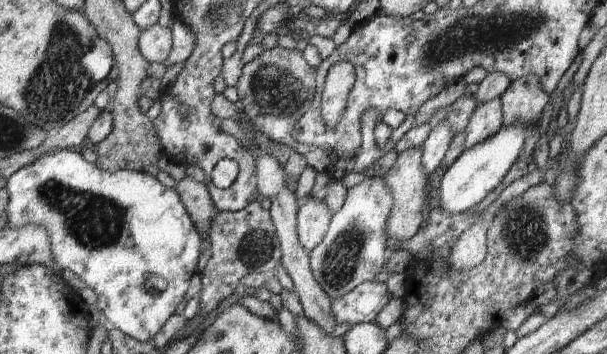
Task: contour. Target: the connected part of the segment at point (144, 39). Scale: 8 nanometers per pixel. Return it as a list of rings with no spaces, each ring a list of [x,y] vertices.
[[[154,23],[138,36],[138,50],[151,63],[164,63],[172,48],[172,29]]]

